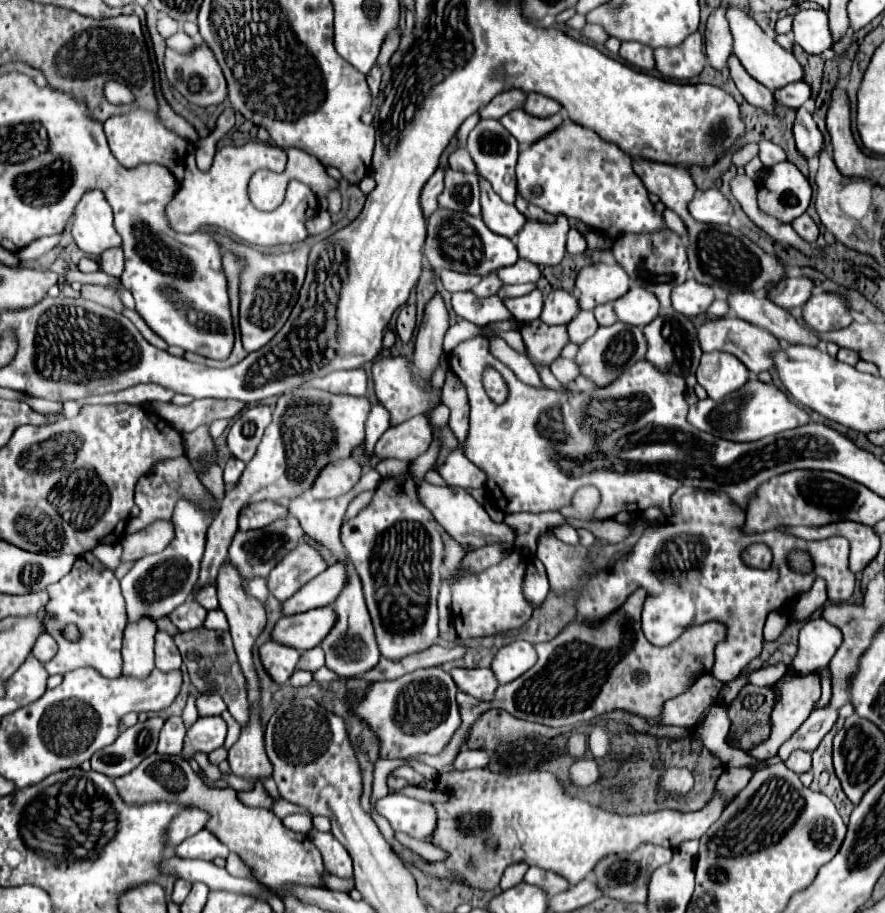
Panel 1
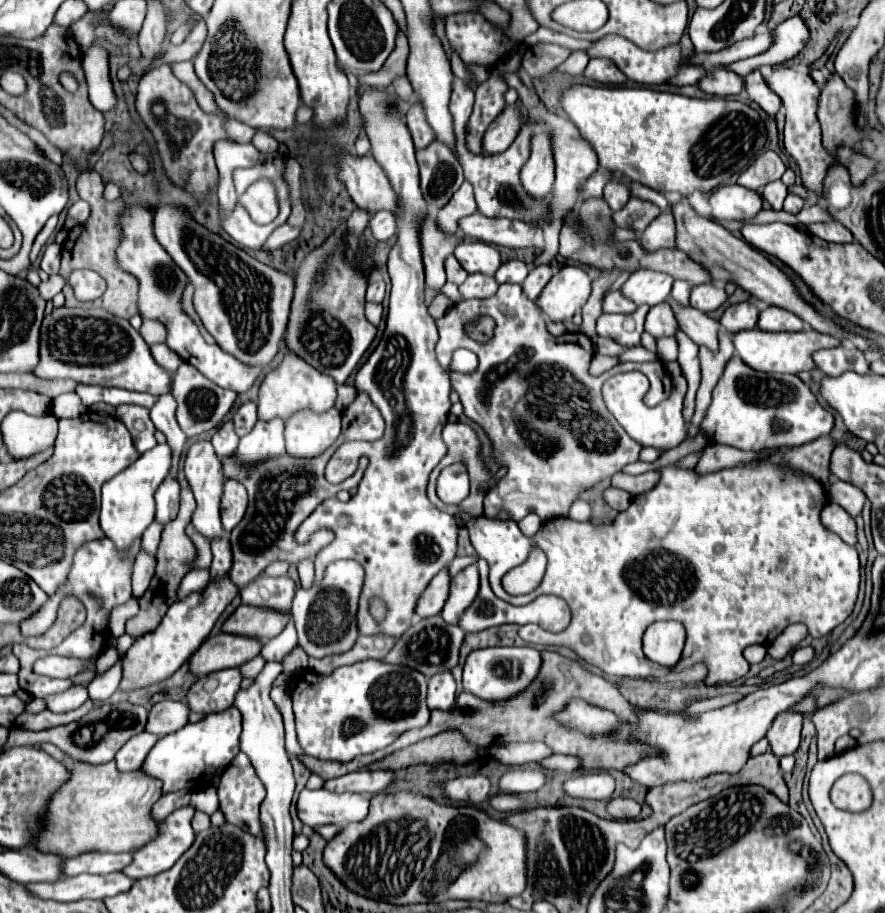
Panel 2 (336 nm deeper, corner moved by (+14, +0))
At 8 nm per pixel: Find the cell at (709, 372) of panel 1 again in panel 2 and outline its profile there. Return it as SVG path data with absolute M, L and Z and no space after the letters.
M671 296L667 298L677 322L679 322L679 328L699 346L707 346L709 350L717 350L717 330L719 330L719 324L709 318L705 312L699 312L697 308L693 306L681 306L679 302L675 302Z

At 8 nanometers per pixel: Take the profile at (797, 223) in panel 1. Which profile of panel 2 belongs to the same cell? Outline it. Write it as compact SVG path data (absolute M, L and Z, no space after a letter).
M775 180L775 182L769 182L763 190L763 198L771 204L773 210L781 210L783 208L783 200L787 196L787 186L781 182L781 180Z

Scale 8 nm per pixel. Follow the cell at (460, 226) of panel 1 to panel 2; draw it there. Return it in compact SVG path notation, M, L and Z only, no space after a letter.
M465 240L463 244L459 244L455 248L455 258L459 260L459 264L469 274L479 272L479 274L485 274L485 276L493 276L495 270L501 266L499 252L495 250L495 246L485 244L485 242Z

